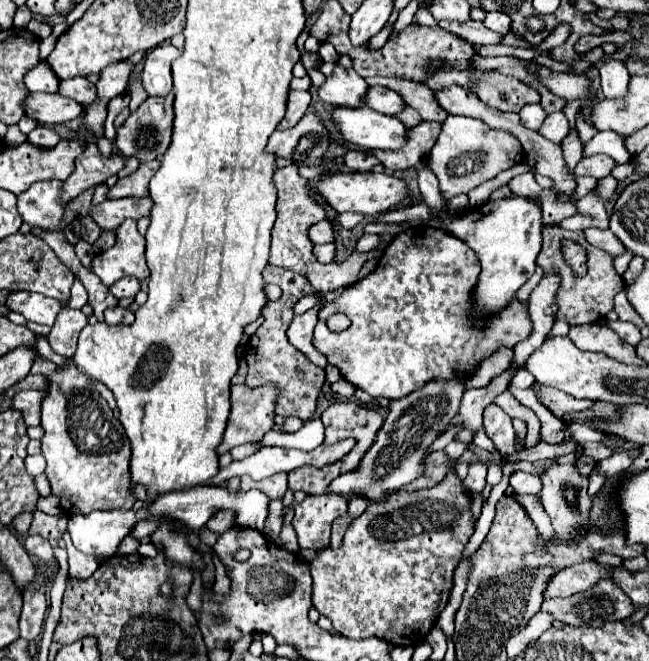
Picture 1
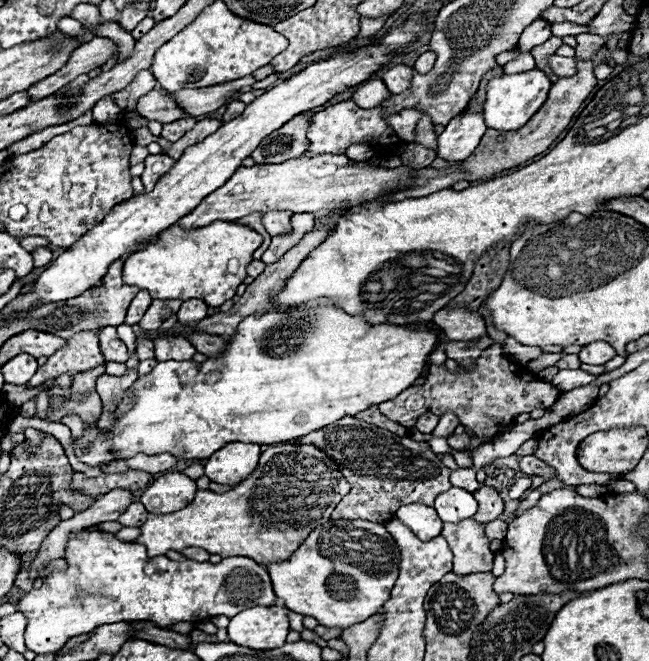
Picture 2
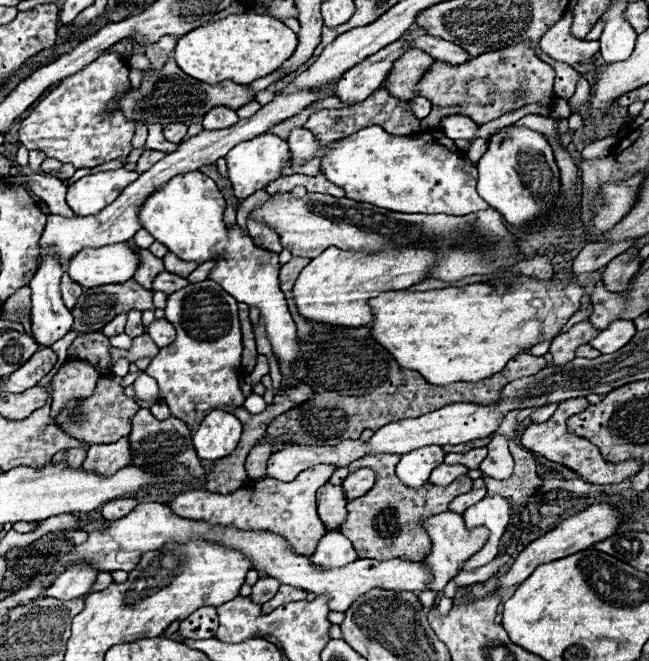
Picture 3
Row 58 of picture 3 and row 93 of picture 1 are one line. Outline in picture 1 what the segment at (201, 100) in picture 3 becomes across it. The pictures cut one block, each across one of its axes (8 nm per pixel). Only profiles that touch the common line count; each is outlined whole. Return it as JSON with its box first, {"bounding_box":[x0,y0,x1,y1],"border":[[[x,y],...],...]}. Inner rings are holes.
{"bounding_box":[116,92,174,162],"border":[[[174,92],[162,98],[148,98],[144,100],[136,112],[132,112],[124,124],[116,130],[116,146],[122,156],[136,156],[140,162],[158,160],[170,144],[172,136],[172,104],[174,104]]]}

